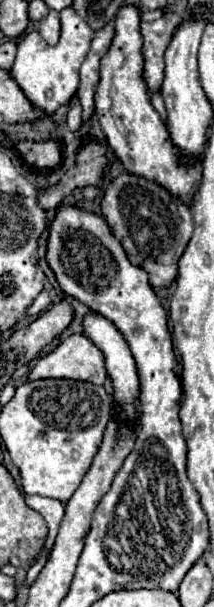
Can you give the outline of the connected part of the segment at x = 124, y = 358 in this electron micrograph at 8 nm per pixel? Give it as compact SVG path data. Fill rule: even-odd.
M91 314L85 318L83 322L85 326L85 334L93 340L93 344L103 352L105 356L105 364L107 364L107 374L113 380L113 400L117 406L117 416L119 420L129 420L137 416L137 400L139 400L139 378L137 378L137 364L131 356L131 350L125 342L125 338L121 336L121 332L115 328L115 324L111 324L111 320L107 320L101 314Z

